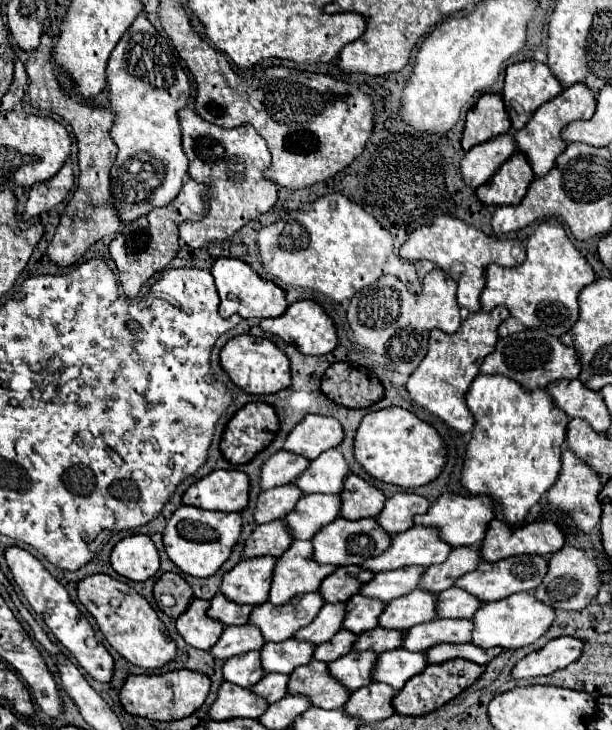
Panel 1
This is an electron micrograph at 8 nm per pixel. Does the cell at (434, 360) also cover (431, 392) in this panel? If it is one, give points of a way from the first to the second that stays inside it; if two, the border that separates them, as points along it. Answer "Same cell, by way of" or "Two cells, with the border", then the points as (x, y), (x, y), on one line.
Same cell, by way of (428, 376)

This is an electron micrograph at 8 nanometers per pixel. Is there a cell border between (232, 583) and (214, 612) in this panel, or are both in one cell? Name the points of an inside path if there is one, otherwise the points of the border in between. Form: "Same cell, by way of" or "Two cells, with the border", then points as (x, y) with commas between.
Two cells, with the border (218, 592), (222, 593), (229, 601), (232, 601), (233, 603), (238, 603), (239, 605), (252, 605), (254, 608)

